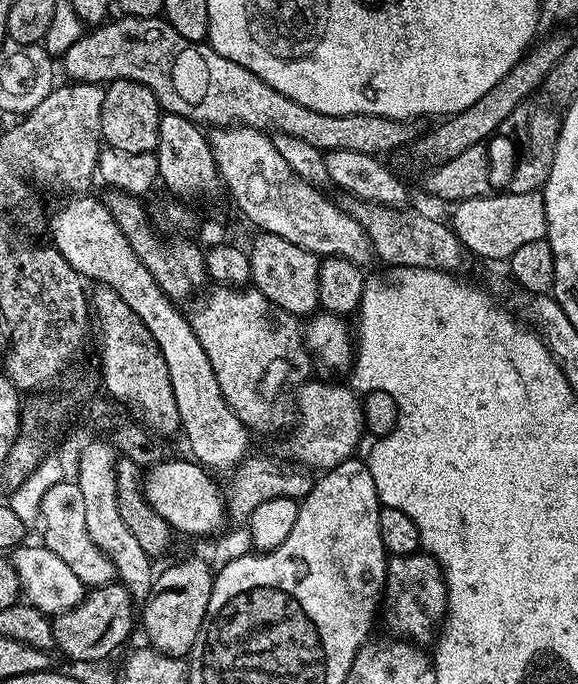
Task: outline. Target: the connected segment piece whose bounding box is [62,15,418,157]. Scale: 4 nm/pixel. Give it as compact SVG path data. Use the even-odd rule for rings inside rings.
M126 16L115 18L85 31L62 57L69 81L100 84L114 80L133 80L154 94L164 112L173 112L201 126L226 128L243 126L260 132L293 136L321 152L358 150L379 157L403 144L411 145L418 131L404 118L370 114L318 114L274 90L258 74L222 58L207 42L190 42L160 16Z

